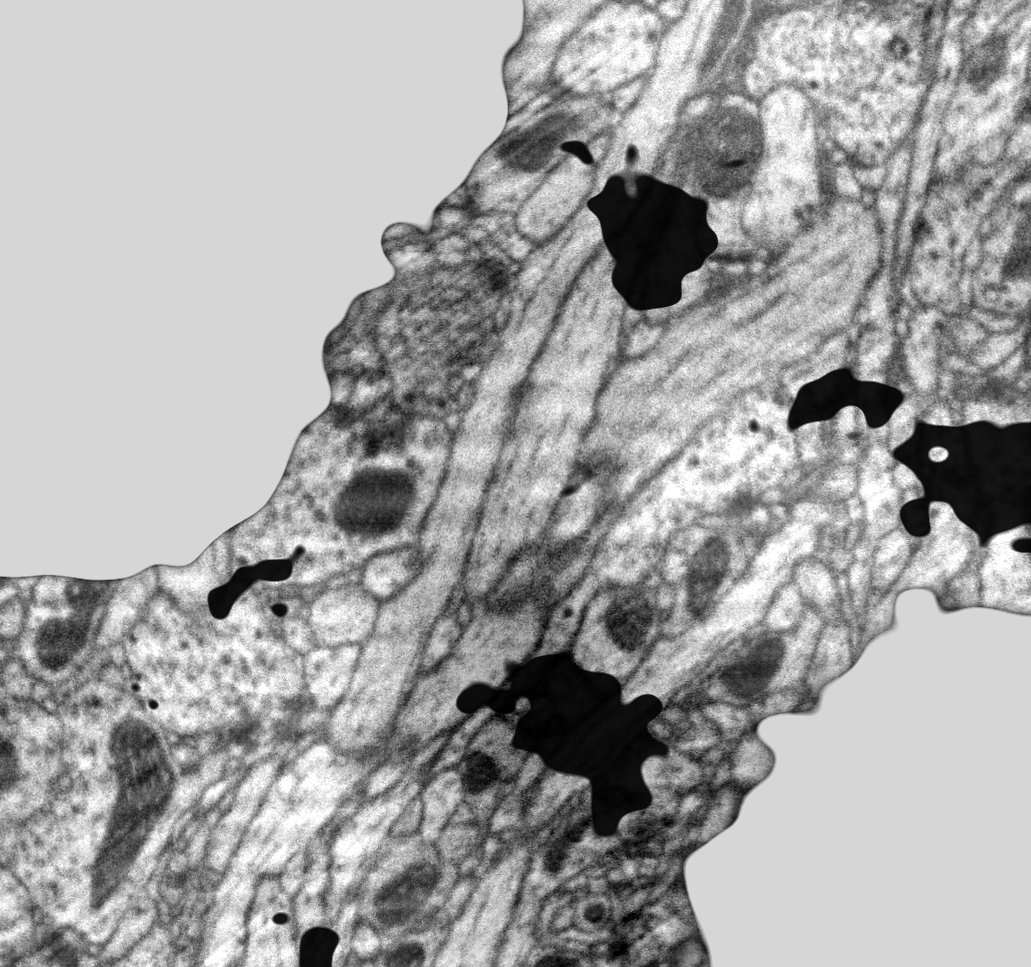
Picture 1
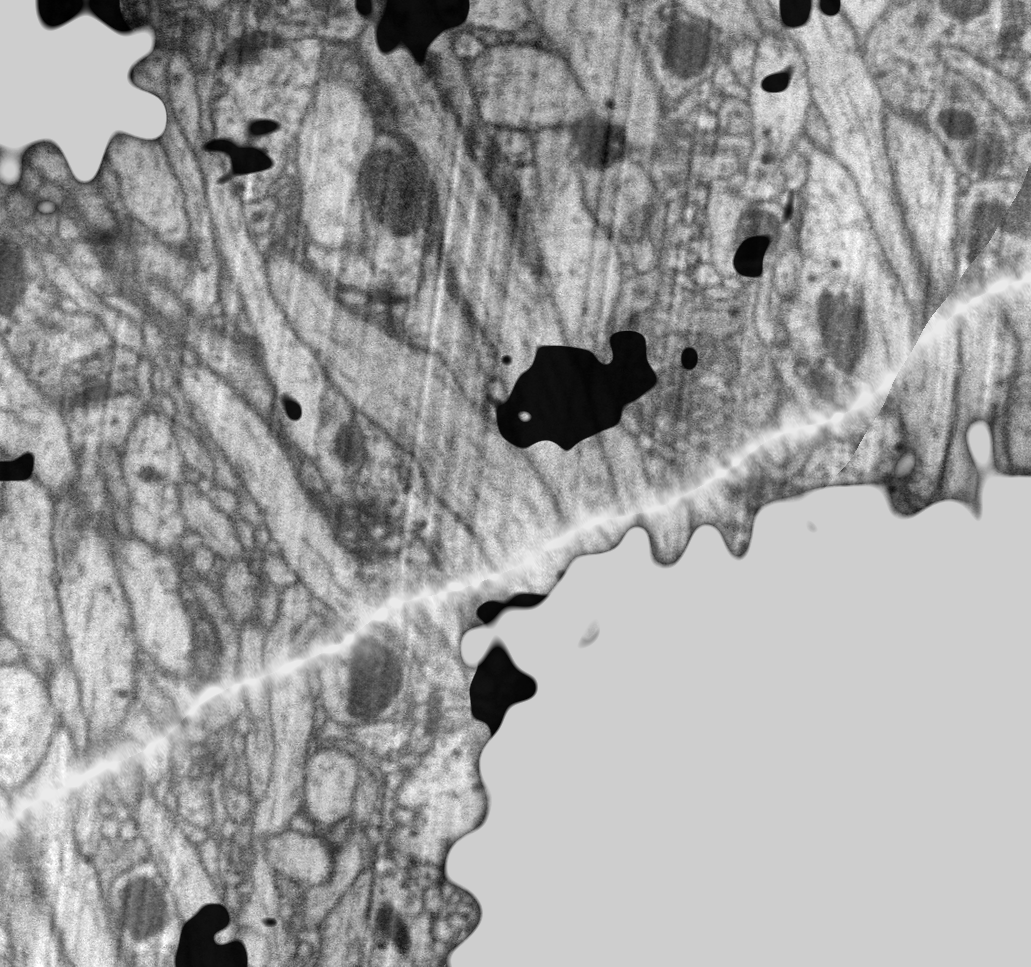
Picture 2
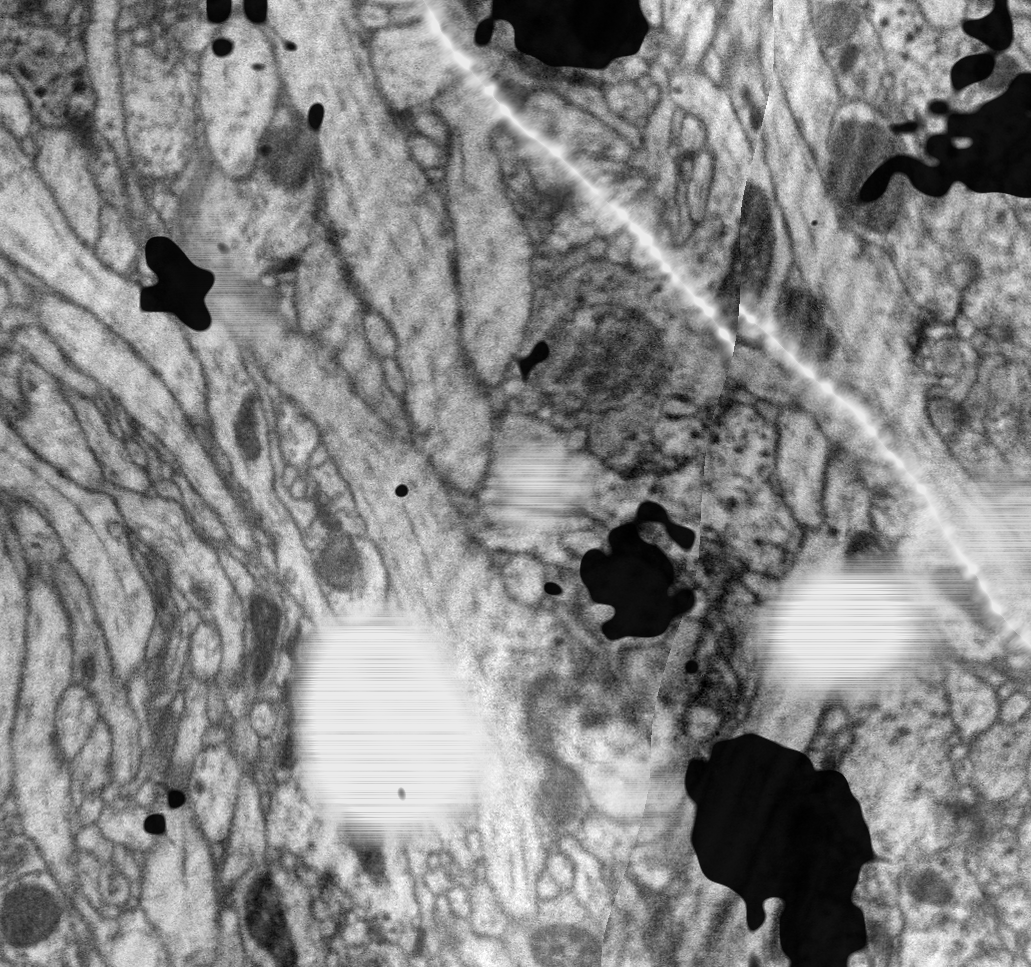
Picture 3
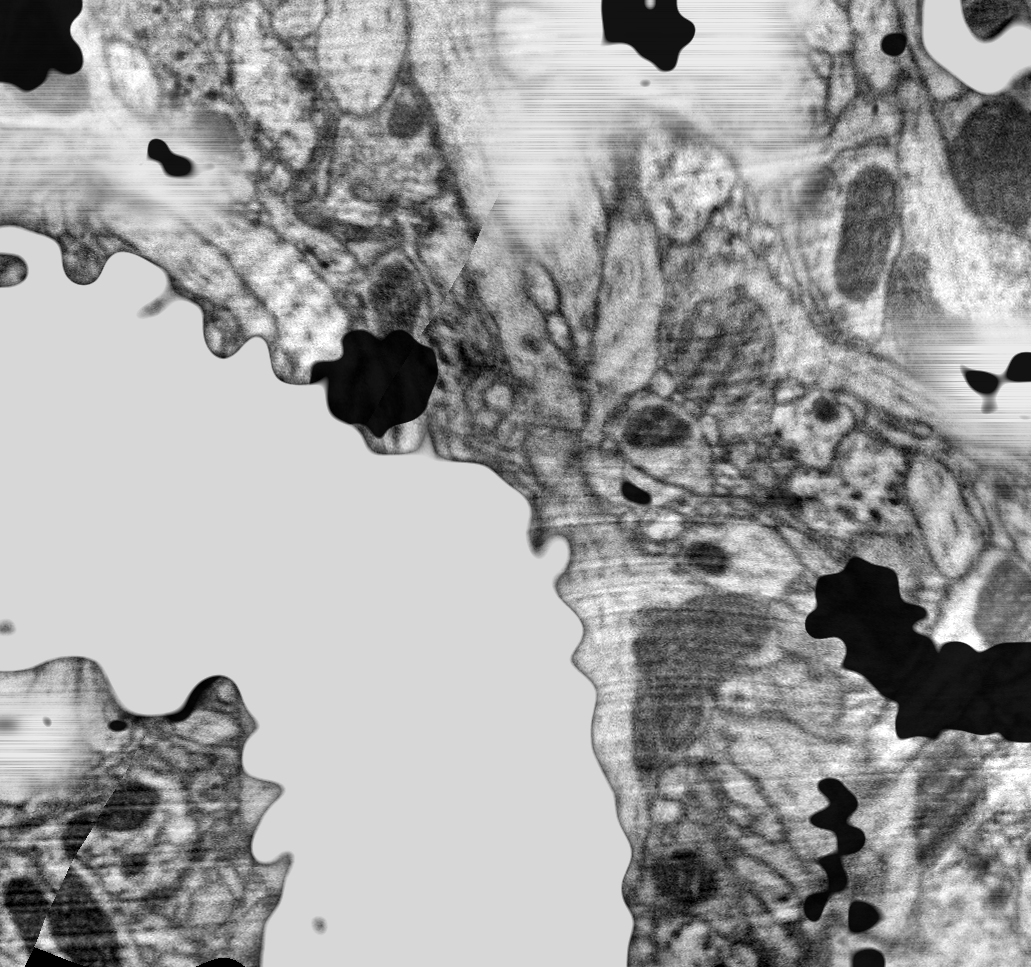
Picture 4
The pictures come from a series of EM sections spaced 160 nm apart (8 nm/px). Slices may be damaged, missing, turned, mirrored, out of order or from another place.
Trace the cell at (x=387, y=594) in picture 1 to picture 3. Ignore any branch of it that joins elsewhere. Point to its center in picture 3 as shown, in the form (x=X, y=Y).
(x=509, y=530)

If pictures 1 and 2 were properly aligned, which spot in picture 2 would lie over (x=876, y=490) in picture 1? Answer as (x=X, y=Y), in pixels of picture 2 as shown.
(x=238, y=500)

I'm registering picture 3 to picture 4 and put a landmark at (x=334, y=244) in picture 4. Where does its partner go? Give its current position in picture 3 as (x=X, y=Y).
(x=215, y=306)

